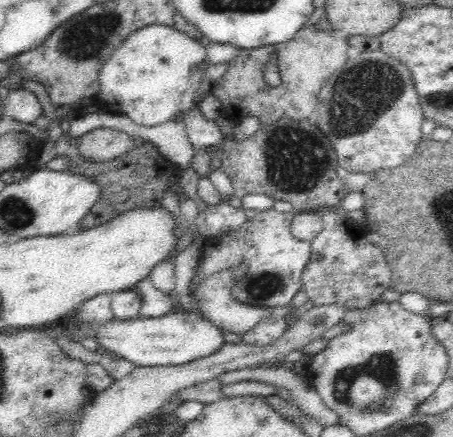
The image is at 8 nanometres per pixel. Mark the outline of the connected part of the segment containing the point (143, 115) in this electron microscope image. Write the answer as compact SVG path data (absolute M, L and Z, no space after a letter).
M155 24L141 27L124 41L125 43L117 47L117 51L105 61L105 65L99 70L100 91L97 93L96 102L100 108L106 108L115 114L125 114L137 125L152 127L172 120L175 115L180 115L196 104L195 91L200 86L199 83L209 66L206 47L173 27Z

